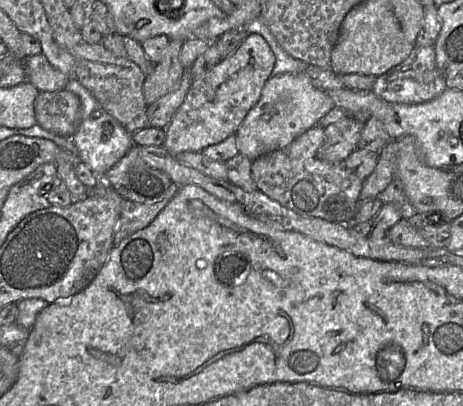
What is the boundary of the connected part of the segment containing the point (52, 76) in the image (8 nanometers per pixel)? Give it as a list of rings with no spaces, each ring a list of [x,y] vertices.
[[[43,54],[26,58],[27,81],[39,92],[56,92],[63,90],[71,77],[54,68]]]

